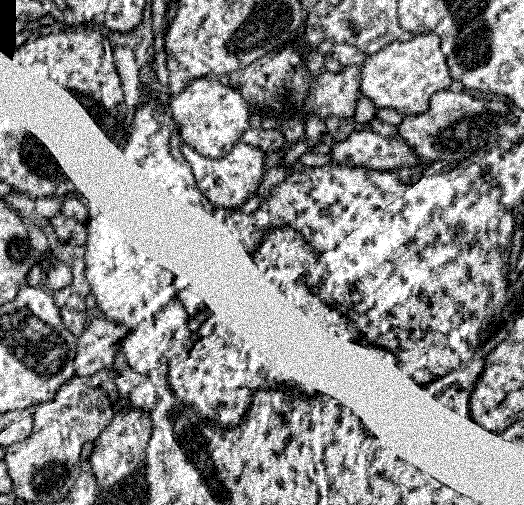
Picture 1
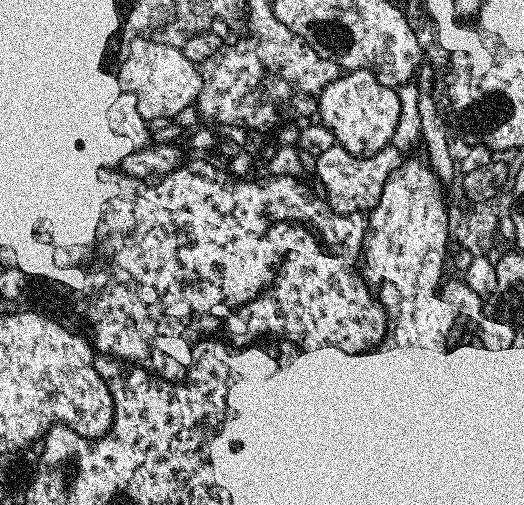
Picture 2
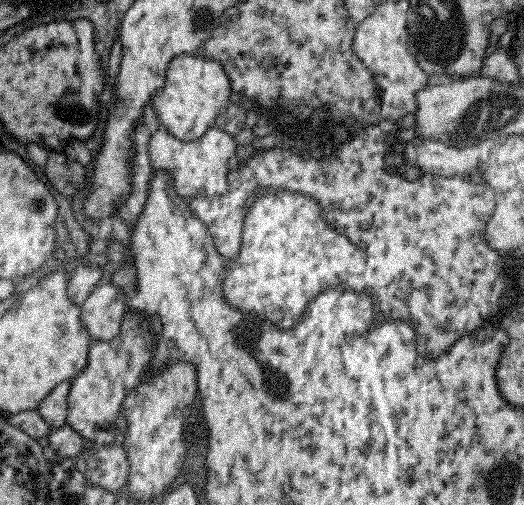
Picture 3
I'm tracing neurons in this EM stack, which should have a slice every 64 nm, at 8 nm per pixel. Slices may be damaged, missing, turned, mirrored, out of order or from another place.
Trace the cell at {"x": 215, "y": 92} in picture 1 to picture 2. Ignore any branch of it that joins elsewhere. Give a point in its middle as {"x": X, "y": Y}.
{"x": 365, "y": 117}

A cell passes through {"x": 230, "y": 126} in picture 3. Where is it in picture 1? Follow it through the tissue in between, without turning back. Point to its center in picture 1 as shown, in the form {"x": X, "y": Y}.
{"x": 270, "y": 140}

